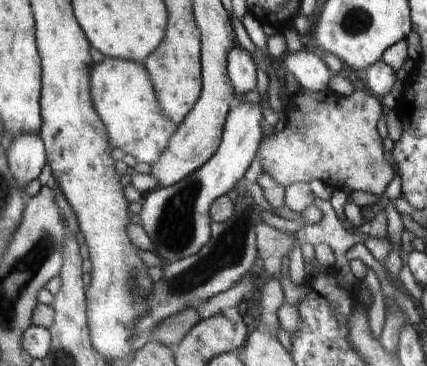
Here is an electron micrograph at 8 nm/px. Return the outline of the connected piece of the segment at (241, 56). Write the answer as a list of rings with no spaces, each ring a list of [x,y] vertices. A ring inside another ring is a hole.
[[[237,44],[230,50],[228,66],[230,79],[233,79],[234,91],[238,91],[238,102],[233,106],[240,105],[240,97],[248,91],[256,88],[256,65],[252,60],[251,53],[246,51],[240,44]]]

